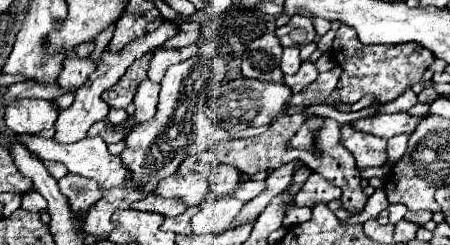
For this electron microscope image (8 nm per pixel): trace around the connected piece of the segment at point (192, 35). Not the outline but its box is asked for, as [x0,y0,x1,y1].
[164,22,200,48]

